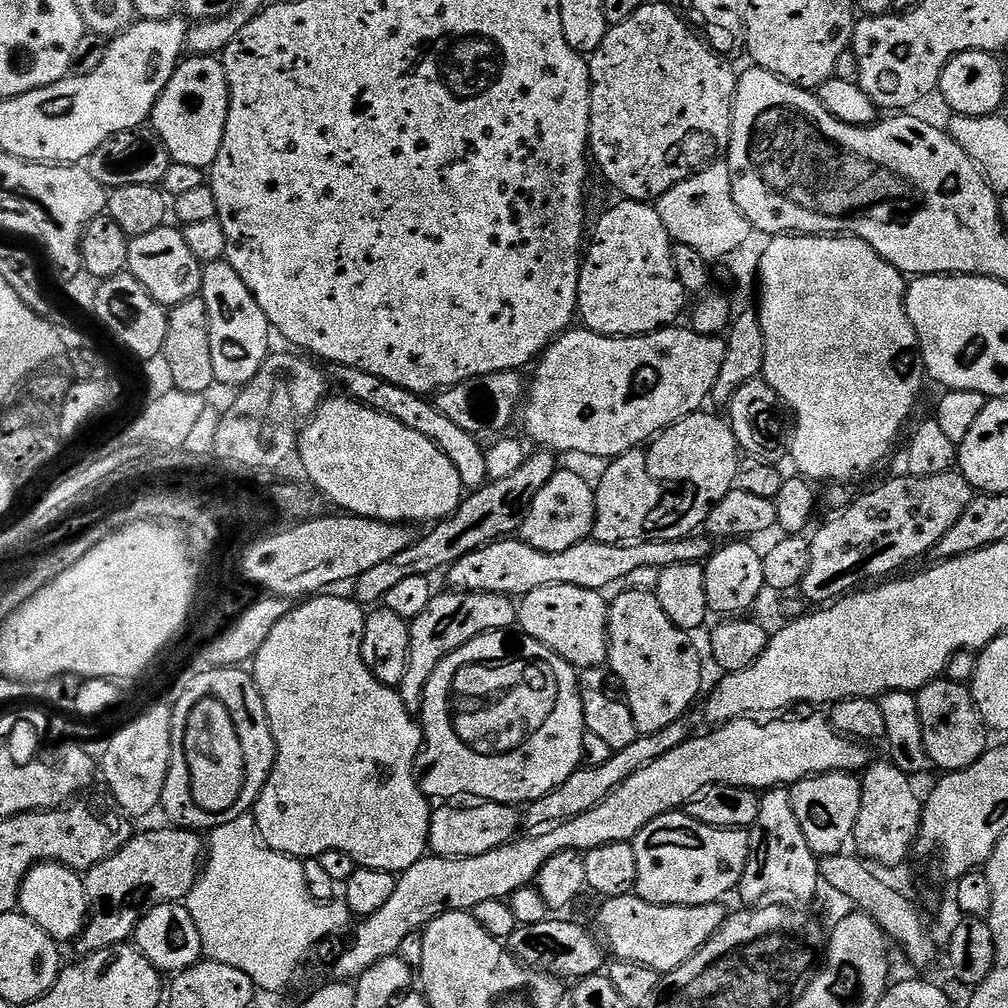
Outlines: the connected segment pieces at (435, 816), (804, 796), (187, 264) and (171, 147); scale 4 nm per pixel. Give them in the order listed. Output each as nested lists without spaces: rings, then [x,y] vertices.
[[[491,802],[473,803],[473,808],[448,808],[452,806],[440,806],[432,813],[432,821],[430,822],[430,834],[428,842],[431,851],[438,856],[449,856],[450,858],[458,858],[465,860],[466,858],[474,858],[480,854],[486,854],[490,850],[494,850],[503,844],[511,844],[517,839],[520,824],[522,828],[522,816],[520,816],[515,807],[511,804],[493,804]]]
[[[825,772],[822,776],[809,776],[806,780],[799,780],[791,785],[792,805],[794,806],[794,818],[798,818],[798,826],[802,826],[802,834],[815,852],[817,857],[834,856],[845,851],[853,839],[856,823],[858,822],[858,810],[862,802],[862,790],[860,789],[861,777],[850,772]]]
[[[163,226],[153,233],[143,234],[128,241],[128,266],[131,272],[142,286],[154,298],[154,302],[161,304],[165,310],[179,307],[188,300],[199,297],[200,283],[204,277],[202,265],[194,254],[190,254],[190,246],[186,246],[186,238],[183,231],[176,226]]]
[[[193,56],[181,59],[176,73],[170,78],[164,93],[158,98],[150,117],[151,127],[156,127],[155,135],[168,151],[169,157],[182,166],[211,169],[214,158],[218,158],[218,146],[222,146],[222,134],[226,130],[228,117],[228,79],[223,63],[216,56]]]

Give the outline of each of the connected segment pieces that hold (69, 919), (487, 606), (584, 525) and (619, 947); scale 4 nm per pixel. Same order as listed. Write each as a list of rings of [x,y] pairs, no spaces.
[[[39,864],[30,870],[20,891],[19,911],[57,942],[75,941],[90,915],[88,895],[81,873],[61,864]]]
[[[444,590],[441,596],[440,593],[433,595],[430,606],[422,610],[422,614],[418,614],[418,618],[410,624],[410,658],[406,674],[398,685],[402,702],[409,712],[419,713],[424,702],[426,682],[430,682],[430,674],[434,674],[436,667],[449,654],[483,632],[502,632],[511,629],[517,620],[518,608],[510,596],[455,590]]]
[[[558,470],[538,490],[534,502],[528,508],[524,525],[520,527],[518,536],[525,544],[534,546],[534,550],[543,552],[561,552],[570,550],[574,545],[593,535],[596,527],[596,489],[584,476],[576,472]]]
[[[629,894],[605,899],[601,904],[604,905],[596,916],[596,924],[604,935],[603,947],[612,948],[617,961],[644,964],[661,974],[685,964],[699,948],[710,942],[710,938],[714,938],[726,919],[725,905],[720,902],[702,906],[670,906],[651,904],[641,896]]]

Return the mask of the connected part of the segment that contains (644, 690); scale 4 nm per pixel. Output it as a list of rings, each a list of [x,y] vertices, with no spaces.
[[[624,590],[621,596],[611,597],[608,606],[608,639],[610,641],[608,645],[608,658],[606,661],[607,667],[612,667],[611,675],[617,676],[620,679],[620,684],[624,687],[624,693],[622,693],[623,699],[626,701],[630,714],[634,714],[634,726],[637,733],[641,736],[649,736],[650,734],[658,734],[658,730],[666,730],[666,726],[670,726],[674,722],[684,720],[686,714],[684,711],[695,702],[699,701],[700,687],[704,684],[704,668],[700,665],[700,652],[692,645],[693,637],[687,632],[683,632],[678,626],[674,626],[674,622],[670,622],[670,618],[666,618],[666,610],[662,610],[662,602],[658,602],[655,592],[634,592],[631,590]]]

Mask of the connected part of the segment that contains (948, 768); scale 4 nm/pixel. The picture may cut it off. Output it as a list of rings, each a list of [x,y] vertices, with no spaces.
[[[947,678],[933,680],[932,683],[921,688],[915,693],[918,702],[918,718],[922,720],[922,742],[926,746],[926,754],[933,765],[937,764],[941,773],[957,772],[966,770],[978,762],[990,747],[989,729],[984,726],[984,719],[980,717],[980,711],[976,709],[976,704],[972,700],[972,693],[963,683],[956,683]]]

